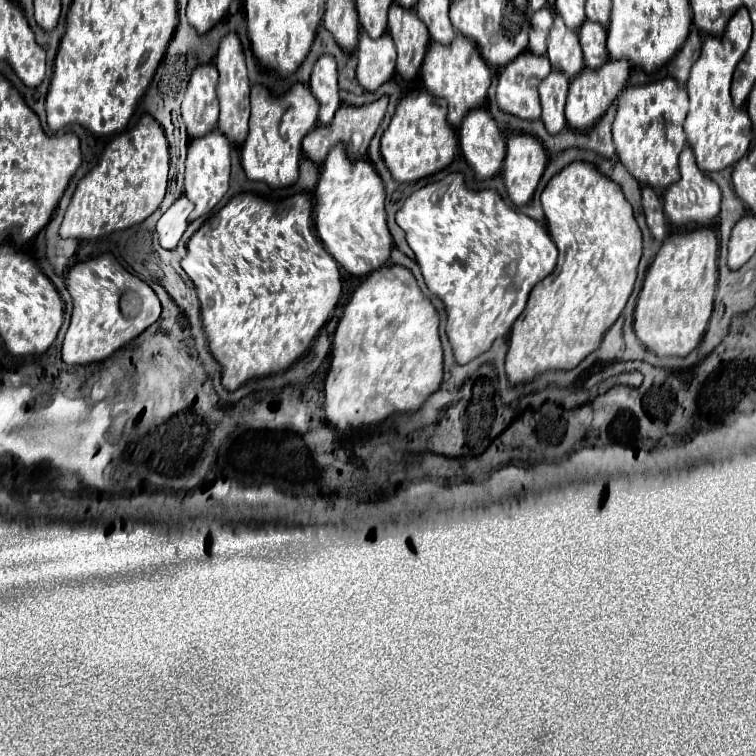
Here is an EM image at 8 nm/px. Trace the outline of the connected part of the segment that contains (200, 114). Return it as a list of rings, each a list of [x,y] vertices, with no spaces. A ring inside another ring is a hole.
[[[213,63],[197,65],[191,73],[183,103],[181,115],[187,125],[187,133],[191,139],[201,137],[217,127],[219,119],[219,99],[217,99],[217,71]]]

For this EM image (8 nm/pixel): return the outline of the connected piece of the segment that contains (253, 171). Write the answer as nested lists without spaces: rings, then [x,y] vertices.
[[[295,83],[283,95],[273,95],[263,85],[251,87],[249,133],[241,145],[241,165],[251,181],[265,181],[271,187],[287,187],[299,179],[301,141],[317,125],[319,103],[309,87]]]

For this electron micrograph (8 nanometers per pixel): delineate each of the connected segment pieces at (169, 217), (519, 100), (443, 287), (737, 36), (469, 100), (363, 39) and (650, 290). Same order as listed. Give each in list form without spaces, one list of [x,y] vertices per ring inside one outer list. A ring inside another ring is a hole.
[[[181,195],[157,221],[157,235],[159,235],[159,243],[165,249],[175,249],[181,235],[185,233],[187,225],[189,225],[189,213],[193,211],[191,201]]]
[[[531,51],[521,53],[511,61],[497,85],[497,105],[501,111],[511,113],[521,119],[539,119],[541,103],[535,89],[535,81],[545,79],[551,71],[551,63],[545,55],[535,55]]]
[[[449,173],[443,181],[429,183],[407,197],[397,213],[397,225],[407,235],[427,289],[445,305],[447,337],[459,365],[511,331],[529,291],[557,265],[557,247],[545,225],[513,211],[495,189],[469,189],[461,173]],[[445,183],[449,189],[435,203],[433,195]]]
[[[739,7],[739,11],[727,21],[723,35],[705,35],[699,59],[691,67],[691,75],[687,79],[689,93],[689,113],[683,123],[687,133],[687,141],[695,153],[697,165],[701,171],[723,171],[735,165],[741,157],[747,155],[753,141],[752,123],[745,109],[733,105],[731,99],[731,81],[735,73],[735,65],[747,53],[751,43],[751,15],[747,7]]]
[[[455,35],[451,45],[441,45],[435,41],[429,43],[427,55],[421,65],[421,81],[431,95],[443,97],[449,103],[447,121],[457,127],[465,113],[485,105],[487,89],[491,85],[491,69],[469,39],[463,39],[463,35]]]
[[[359,29],[359,41],[357,41],[357,81],[365,91],[375,91],[381,83],[389,81],[395,73],[395,45],[389,33],[385,33],[381,39],[369,39],[369,35]]]
[[[713,229],[673,231],[649,265],[635,307],[635,333],[659,357],[687,357],[701,341],[713,311],[719,239]]]

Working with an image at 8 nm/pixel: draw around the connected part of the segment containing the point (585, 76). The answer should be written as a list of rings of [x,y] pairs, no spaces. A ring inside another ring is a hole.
[[[625,59],[619,61],[607,61],[599,69],[589,69],[585,67],[571,83],[569,83],[569,95],[567,95],[567,105],[565,105],[565,119],[567,125],[579,131],[591,129],[597,119],[607,111],[607,107],[615,101],[615,97],[623,91],[627,77],[629,77],[631,65]]]

